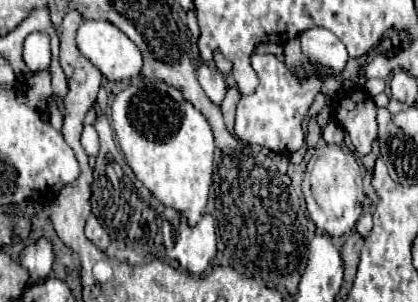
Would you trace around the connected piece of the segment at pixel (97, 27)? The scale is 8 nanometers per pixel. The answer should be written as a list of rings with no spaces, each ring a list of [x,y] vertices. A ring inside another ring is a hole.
[[[104,19],[84,21],[78,29],[76,43],[78,49],[84,53],[84,57],[88,57],[108,81],[128,81],[140,75],[140,49],[110,21]]]

